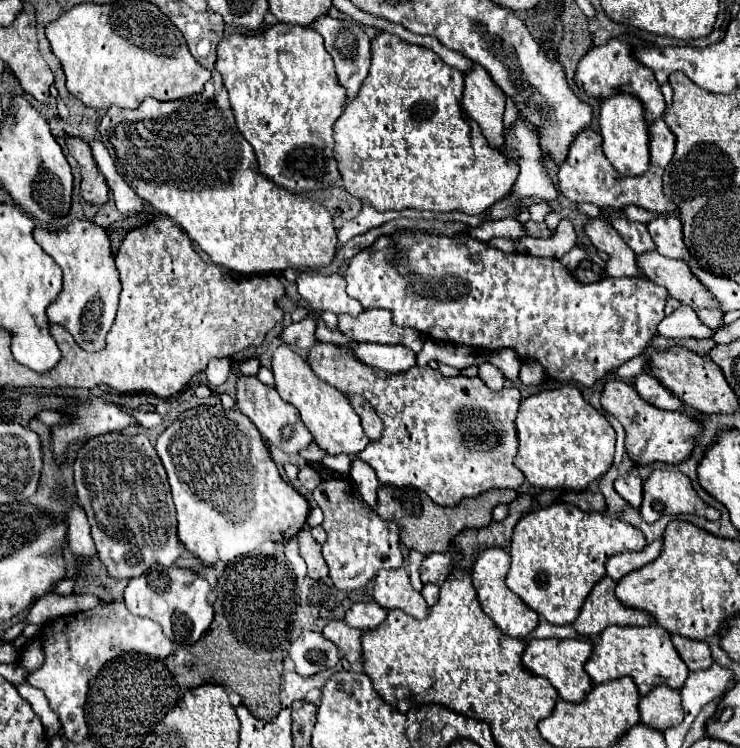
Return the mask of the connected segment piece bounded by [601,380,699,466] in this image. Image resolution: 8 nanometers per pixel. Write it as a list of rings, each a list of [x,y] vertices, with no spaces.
[[[611,380],[605,384],[601,394],[601,406],[605,412],[621,422],[625,430],[625,450],[635,466],[647,466],[651,462],[679,464],[689,458],[695,446],[695,436],[699,434],[699,422],[695,418],[681,412],[659,410],[647,404],[643,398],[639,398],[635,388],[625,384],[623,380]]]

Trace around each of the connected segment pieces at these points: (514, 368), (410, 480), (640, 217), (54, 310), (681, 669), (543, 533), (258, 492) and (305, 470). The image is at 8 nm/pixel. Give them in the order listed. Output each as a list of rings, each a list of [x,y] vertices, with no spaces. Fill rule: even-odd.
[[[511,348],[495,350],[495,352],[491,352],[491,354],[489,354],[489,358],[487,358],[487,360],[489,360],[493,366],[497,366],[497,368],[503,372],[503,376],[505,376],[507,380],[517,380],[521,360],[517,358],[515,350],[511,350]]]
[[[317,342],[311,348],[309,366],[321,380],[335,386],[337,390],[355,392],[363,396],[373,406],[377,416],[383,420],[383,432],[379,440],[369,442],[363,452],[353,456],[357,460],[367,462],[375,470],[377,480],[381,484],[419,488],[439,506],[455,506],[461,498],[477,496],[491,488],[517,490],[523,484],[525,476],[513,464],[517,452],[513,420],[521,404],[521,394],[517,388],[501,388],[493,392],[485,386],[481,378],[465,378],[465,376],[447,378],[439,370],[431,370],[429,366],[425,368],[415,366],[409,368],[407,372],[395,372],[395,374],[383,372],[367,364],[361,364],[347,350],[327,342]]]
[[[627,206],[625,208],[625,214],[627,214],[627,218],[629,220],[633,220],[633,222],[643,222],[643,224],[647,224],[651,218],[655,218],[659,216],[659,214],[653,214],[651,212],[647,212],[645,208],[639,208],[639,206]]]
[[[75,220],[67,228],[59,232],[35,230],[33,232],[37,244],[57,262],[63,270],[63,290],[47,308],[47,318],[51,324],[59,324],[71,332],[75,342],[87,352],[103,350],[105,336],[113,324],[121,282],[115,268],[115,260],[111,256],[111,244],[107,232],[89,220]]]
[[[657,624],[605,628],[599,634],[599,642],[593,648],[593,656],[589,658],[585,670],[595,684],[629,676],[635,680],[641,696],[645,696],[657,686],[669,686],[673,690],[681,690],[689,676],[687,666],[683,664],[683,660],[679,660],[679,654],[671,644],[671,634]]]
[[[555,502],[525,514],[513,530],[507,586],[551,624],[571,624],[591,588],[605,576],[605,562],[619,552],[643,550],[643,532],[605,512],[583,512]]]
[[[197,406],[185,410],[157,436],[155,448],[167,470],[167,476],[171,478],[173,502],[177,508],[177,538],[209,570],[217,572],[219,564],[247,556],[247,552],[263,548],[263,542],[267,540],[273,541],[269,544],[275,544],[275,548],[279,548],[285,540],[285,532],[299,532],[307,522],[309,502],[291,484],[285,484],[269,456],[269,448],[265,446],[259,430],[247,416],[243,416],[235,408],[225,410],[223,406]],[[252,540],[261,542],[261,546],[252,548]]]
[[[303,466],[303,468],[299,468],[297,480],[299,480],[307,490],[315,490],[315,488],[319,486],[319,482],[321,482],[319,474],[317,474],[311,466]]]

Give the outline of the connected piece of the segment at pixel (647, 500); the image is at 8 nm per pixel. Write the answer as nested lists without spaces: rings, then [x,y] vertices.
[[[655,470],[643,486],[643,504],[639,508],[645,522],[655,522],[663,514],[697,514],[707,520],[719,520],[721,512],[707,506],[691,486],[691,480],[677,470]]]

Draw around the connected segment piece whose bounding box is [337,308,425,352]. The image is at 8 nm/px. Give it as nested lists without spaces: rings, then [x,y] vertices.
[[[363,310],[357,318],[341,314],[337,328],[351,340],[377,342],[377,344],[403,344],[413,352],[423,348],[423,336],[415,328],[395,326],[387,310]]]

